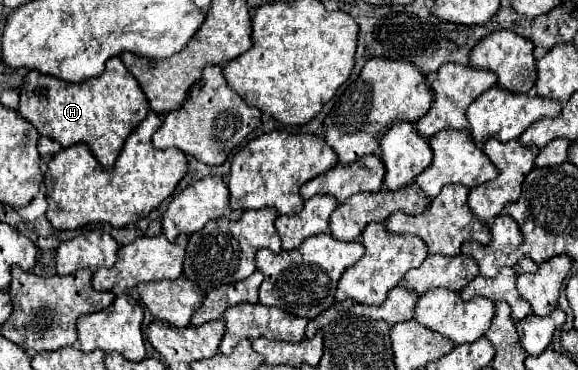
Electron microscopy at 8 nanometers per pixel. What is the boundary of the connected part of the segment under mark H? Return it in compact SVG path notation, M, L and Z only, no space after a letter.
M110 58L100 76L80 84L70 84L56 76L38 76L36 70L30 70L20 86L18 114L26 118L40 136L60 142L62 148L84 142L94 158L106 168L114 166L126 138L148 112L150 108L144 92L120 58Z

